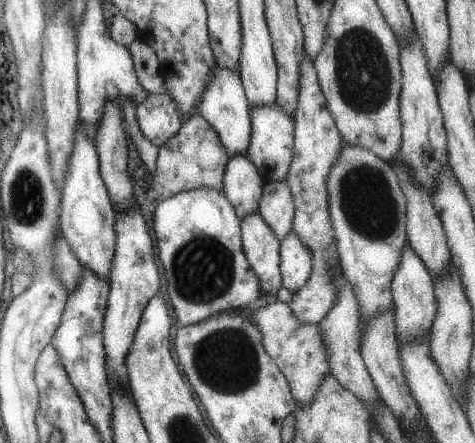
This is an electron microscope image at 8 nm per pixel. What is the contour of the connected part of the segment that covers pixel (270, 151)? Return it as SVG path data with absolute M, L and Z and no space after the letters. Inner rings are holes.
M268 104L268 106L258 106L249 109L250 118L250 141L246 155L248 160L254 164L258 174L263 178L263 182L280 182L288 174L289 164L292 158L293 128L292 118L278 108L278 104Z

